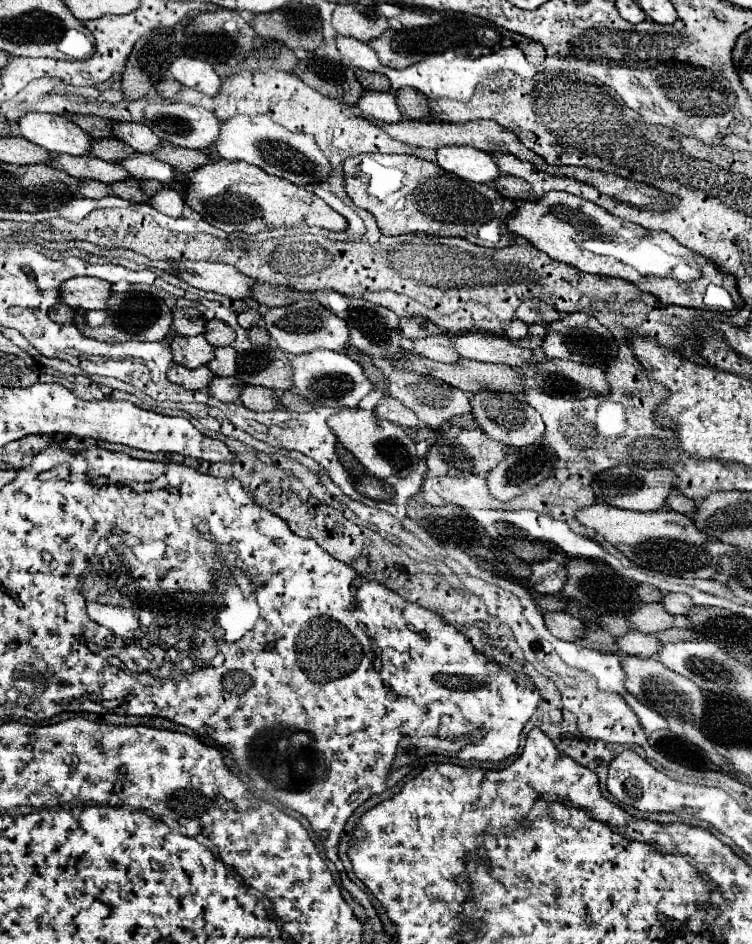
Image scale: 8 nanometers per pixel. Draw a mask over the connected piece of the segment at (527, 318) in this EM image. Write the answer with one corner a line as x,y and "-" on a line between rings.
528,298
518,306
516,318
520,318
526,324
536,324
536,322
538,324
550,324
550,322
558,320
560,314
552,306
548,306
546,302
536,300
536,298

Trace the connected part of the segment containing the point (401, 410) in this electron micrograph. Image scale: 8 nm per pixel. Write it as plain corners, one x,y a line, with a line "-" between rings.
382,396
374,408
374,414
378,418
384,418
396,426
406,426
406,428
416,428
418,426
418,418
414,416
412,410
404,408
398,400
394,400
392,396

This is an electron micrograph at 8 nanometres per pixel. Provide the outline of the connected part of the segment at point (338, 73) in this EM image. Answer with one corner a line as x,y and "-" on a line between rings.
294,50
294,54
298,58
294,74
320,94
344,104
356,104
364,94
354,70
340,60
332,60
316,52
306,54
306,50

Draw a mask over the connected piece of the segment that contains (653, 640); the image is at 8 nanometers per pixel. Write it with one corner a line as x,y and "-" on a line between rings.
628,630
624,636
618,636
616,644
620,652
638,658
652,658
660,650
660,642
654,634
644,634
636,630

